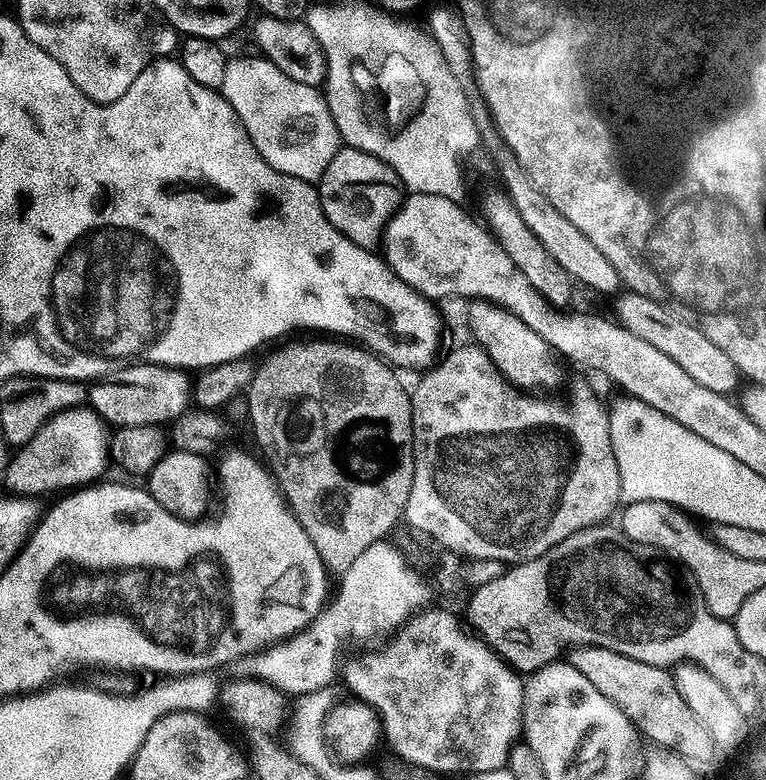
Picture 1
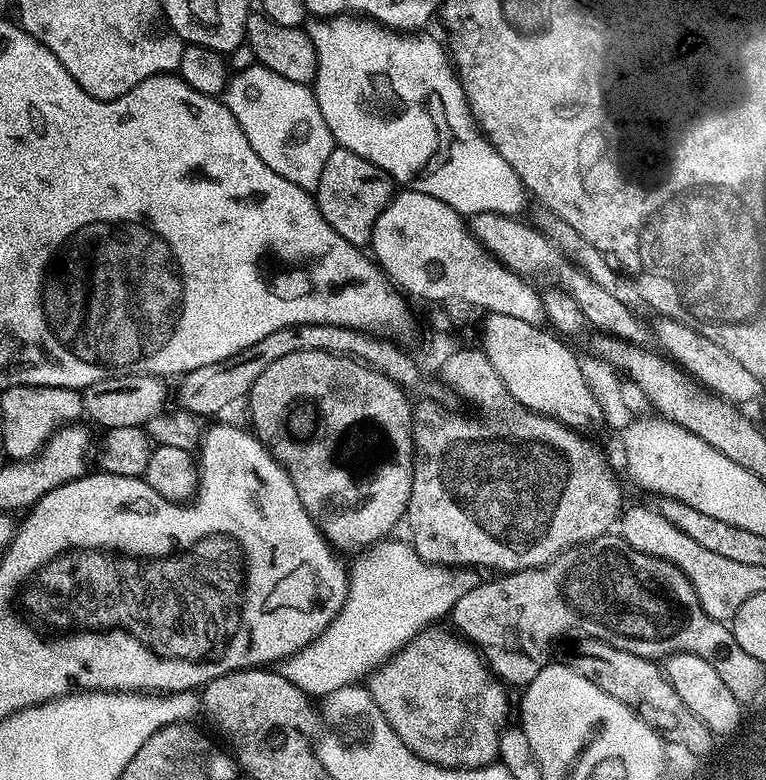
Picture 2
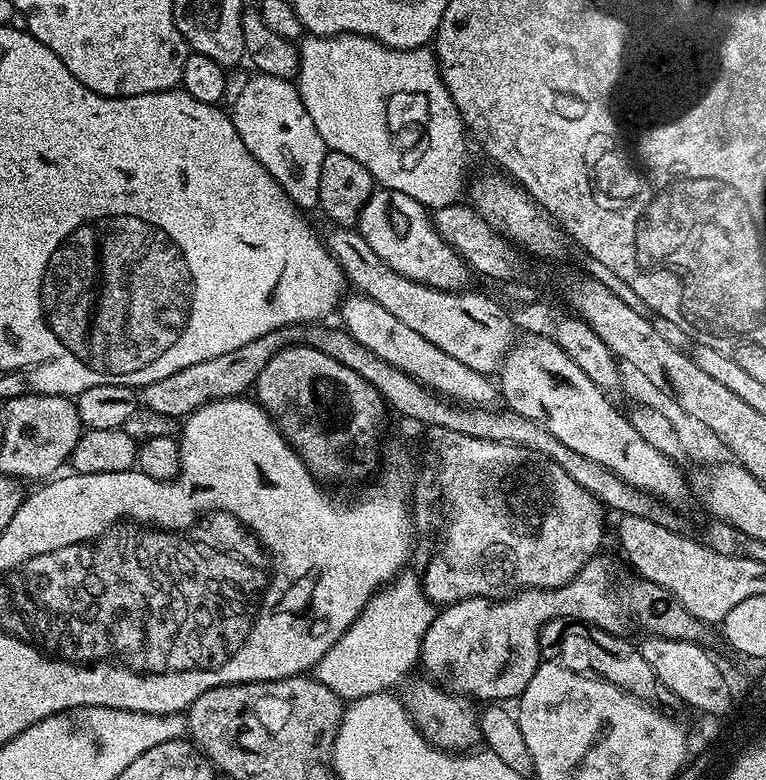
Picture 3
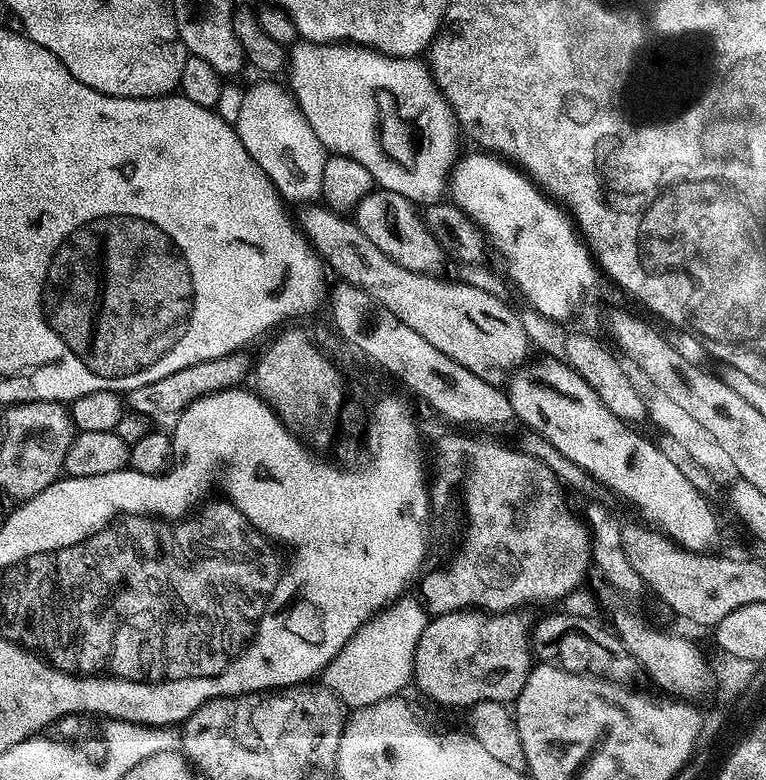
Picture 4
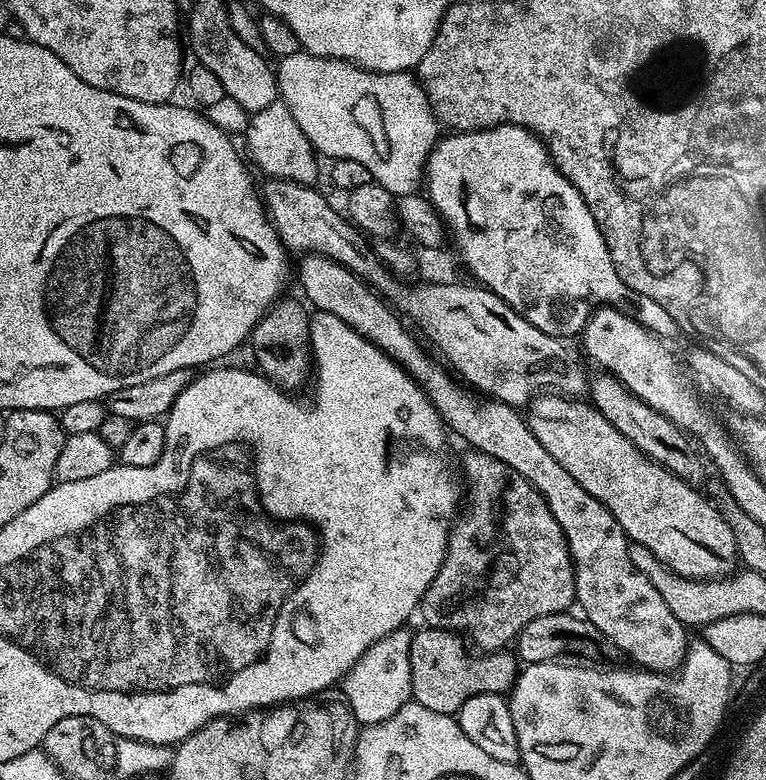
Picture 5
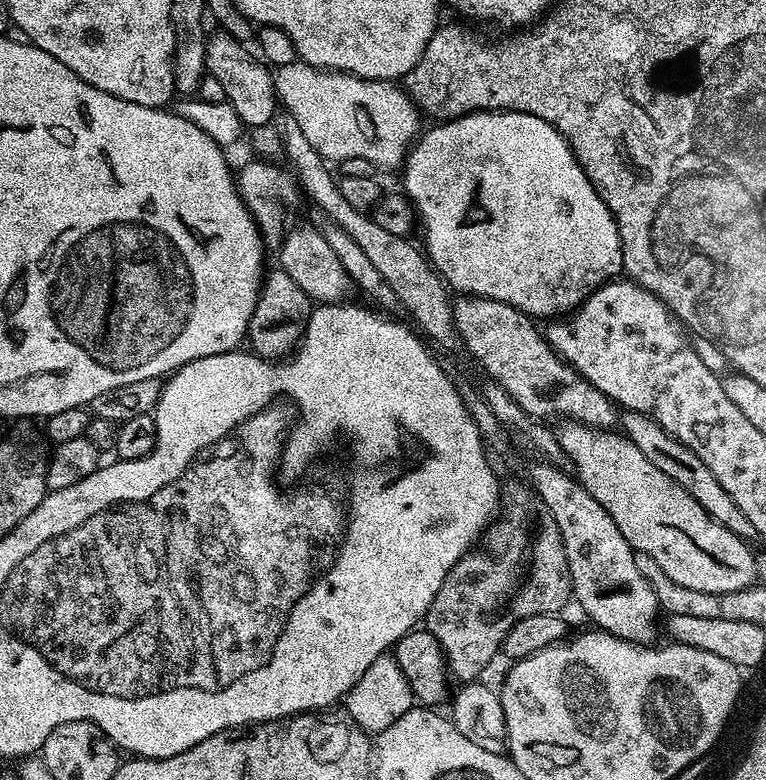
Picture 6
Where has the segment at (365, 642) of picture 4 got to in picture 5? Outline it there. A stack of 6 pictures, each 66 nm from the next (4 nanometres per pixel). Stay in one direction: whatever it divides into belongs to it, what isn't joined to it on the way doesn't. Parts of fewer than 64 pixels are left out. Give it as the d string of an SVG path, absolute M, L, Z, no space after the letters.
M404 628L396 629L379 639L344 676L340 688L344 690L345 703L359 725L385 721L391 714L396 714L402 705L411 701L409 644L412 636L407 632Z

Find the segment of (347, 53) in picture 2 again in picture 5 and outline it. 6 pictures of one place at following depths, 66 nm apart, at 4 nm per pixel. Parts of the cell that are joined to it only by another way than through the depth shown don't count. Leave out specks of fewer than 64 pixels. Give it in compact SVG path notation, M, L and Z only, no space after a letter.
M303 50L289 56L279 57L274 71L276 74L276 91L279 99L290 110L290 114L294 114L294 122L298 122L298 126L302 126L302 134L306 134L306 138L321 157L328 156L327 159L329 161L349 160L350 162L362 162L362 166L366 166L366 170L370 170L373 181L381 184L393 198L421 191L422 181L425 179L428 167L428 155L431 154L436 141L441 139L442 125L437 120L434 110L426 98L424 87L420 85L419 79L412 72L371 72L365 68L356 67L348 60L335 60L325 56L315 56Z

